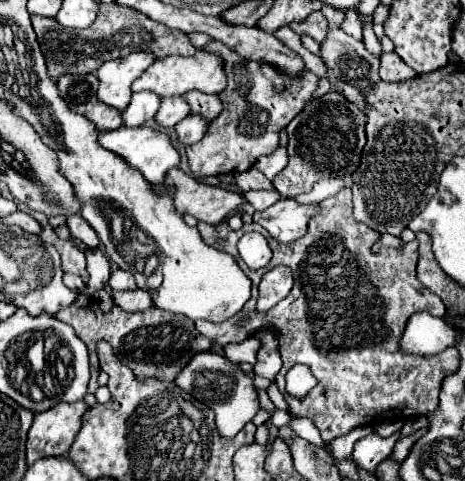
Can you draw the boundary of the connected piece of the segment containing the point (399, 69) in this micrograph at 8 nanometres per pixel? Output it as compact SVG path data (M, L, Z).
M384 53L380 61L382 61L382 65L380 65L382 81L398 83L402 79L416 77L416 71L412 67L406 67L406 63L402 63L402 59L398 59L396 53Z

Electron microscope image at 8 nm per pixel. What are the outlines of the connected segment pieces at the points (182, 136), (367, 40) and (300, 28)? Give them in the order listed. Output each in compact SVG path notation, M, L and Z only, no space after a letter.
M188 115L186 119L182 119L178 125L176 125L176 133L178 133L178 139L184 143L184 145L192 145L192 143L198 143L206 131L208 131L208 123L206 117L202 115Z
M364 25L364 45L372 55L378 55L378 57L382 55L382 47L378 43L378 37L372 31L372 25Z
M320 11L313 12L297 26L296 22L292 22L289 26L298 35L307 34L318 43L322 43L326 39L326 33L328 33L328 23Z

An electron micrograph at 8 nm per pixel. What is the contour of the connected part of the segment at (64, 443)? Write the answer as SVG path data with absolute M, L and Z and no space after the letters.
M84 401L56 403L52 409L36 413L28 433L26 461L32 465L42 457L66 455L82 427L82 417L90 407Z

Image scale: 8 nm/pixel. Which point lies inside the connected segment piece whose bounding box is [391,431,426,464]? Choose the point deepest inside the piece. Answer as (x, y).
(403, 446)

